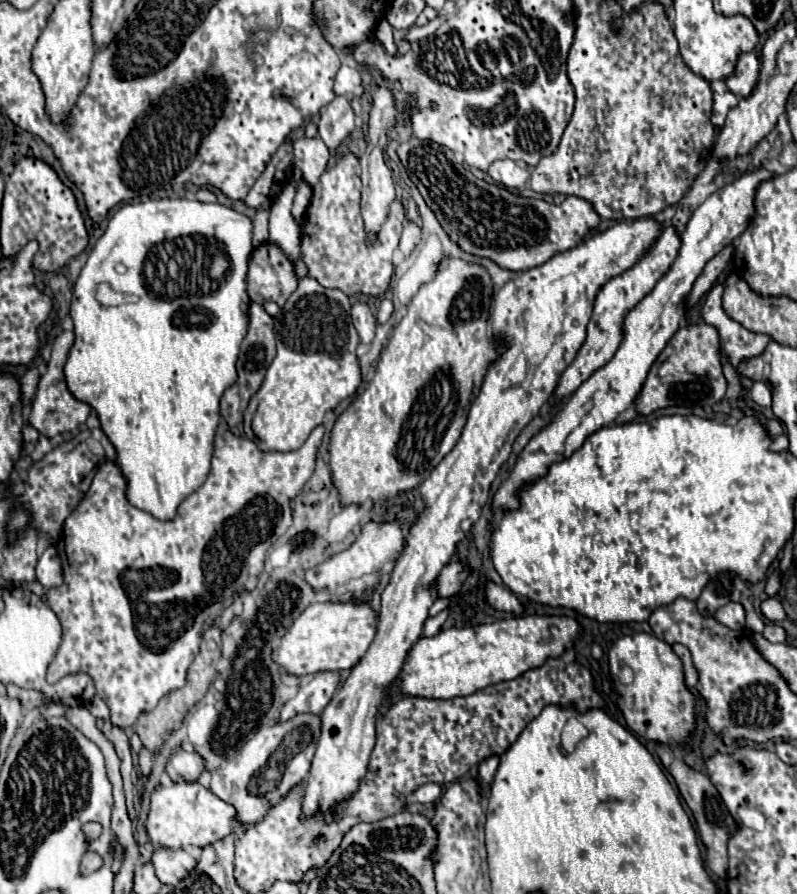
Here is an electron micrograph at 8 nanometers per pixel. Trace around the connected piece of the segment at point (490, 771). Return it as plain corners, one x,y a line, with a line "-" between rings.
498,756
486,758
486,760
478,766
478,778
480,778
482,782
490,784
492,778
494,778
494,774
496,774
496,768
498,768

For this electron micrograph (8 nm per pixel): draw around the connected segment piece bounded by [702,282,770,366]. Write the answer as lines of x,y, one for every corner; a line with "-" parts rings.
724,282
712,286
702,304
702,318
706,324
712,324
718,330
722,350
728,354
732,366
738,366
742,358
752,358
762,354
762,350
770,342
770,336
756,334
744,328
740,322
732,320
722,308
722,292
724,292

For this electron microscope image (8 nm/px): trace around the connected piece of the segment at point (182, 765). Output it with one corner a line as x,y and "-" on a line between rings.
178,750
168,766
166,766
166,772
170,774
170,778
174,782
180,782
180,780
186,780
186,782
194,782
200,778
200,774
204,772
204,758
196,752
186,752
186,750

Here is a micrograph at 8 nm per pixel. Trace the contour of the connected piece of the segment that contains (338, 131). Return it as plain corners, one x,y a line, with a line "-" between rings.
336,96
322,112
318,120
318,136
322,142
336,150
354,130
354,112
346,96

